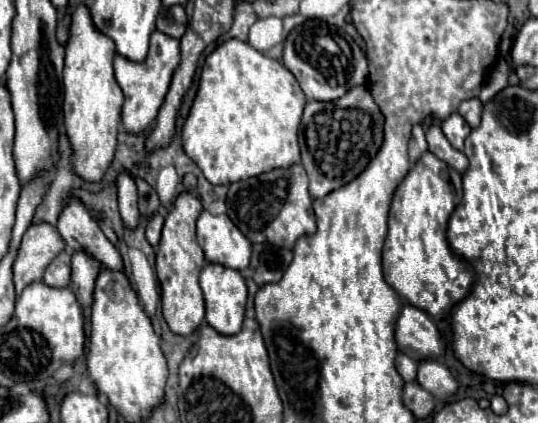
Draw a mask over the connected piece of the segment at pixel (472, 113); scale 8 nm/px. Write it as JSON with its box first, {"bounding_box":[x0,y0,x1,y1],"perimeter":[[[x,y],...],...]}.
{"bounding_box":[459,98,483,128],"perimeter":[[[469,98],[469,100],[463,100],[459,104],[459,114],[469,122],[471,128],[479,126],[479,122],[481,122],[481,110],[483,110],[483,104],[479,102],[479,98]]]}

